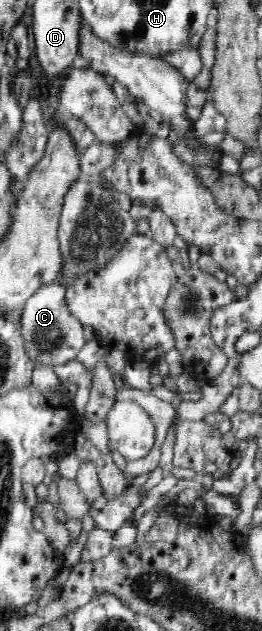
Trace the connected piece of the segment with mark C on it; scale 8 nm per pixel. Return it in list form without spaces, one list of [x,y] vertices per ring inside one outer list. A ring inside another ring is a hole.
[[[58,278],[51,285],[40,287],[28,299],[22,317],[20,317],[20,330],[18,329],[22,349],[30,358],[32,365],[40,364],[53,369],[54,366],[64,365],[78,358],[82,347],[87,343],[84,339],[84,327],[74,317],[72,310],[68,308],[66,291],[68,284],[64,284]]]

